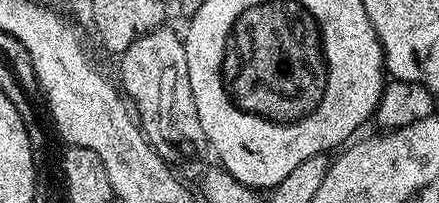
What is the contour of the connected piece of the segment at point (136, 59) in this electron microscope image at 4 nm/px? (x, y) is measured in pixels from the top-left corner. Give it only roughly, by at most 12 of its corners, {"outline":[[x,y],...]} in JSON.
{"outline":[[156,27],[119,56],[123,94],[158,157],[198,137],[184,40]]}

